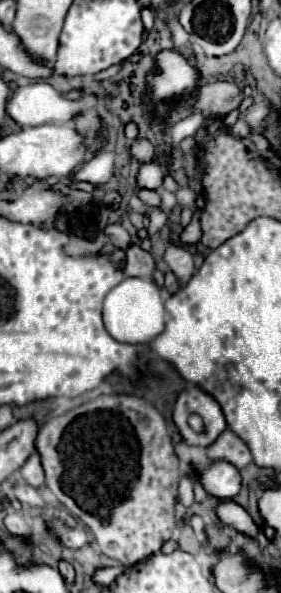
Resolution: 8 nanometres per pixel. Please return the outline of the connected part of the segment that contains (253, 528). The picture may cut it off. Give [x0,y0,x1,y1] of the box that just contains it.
[216,500,260,538]

